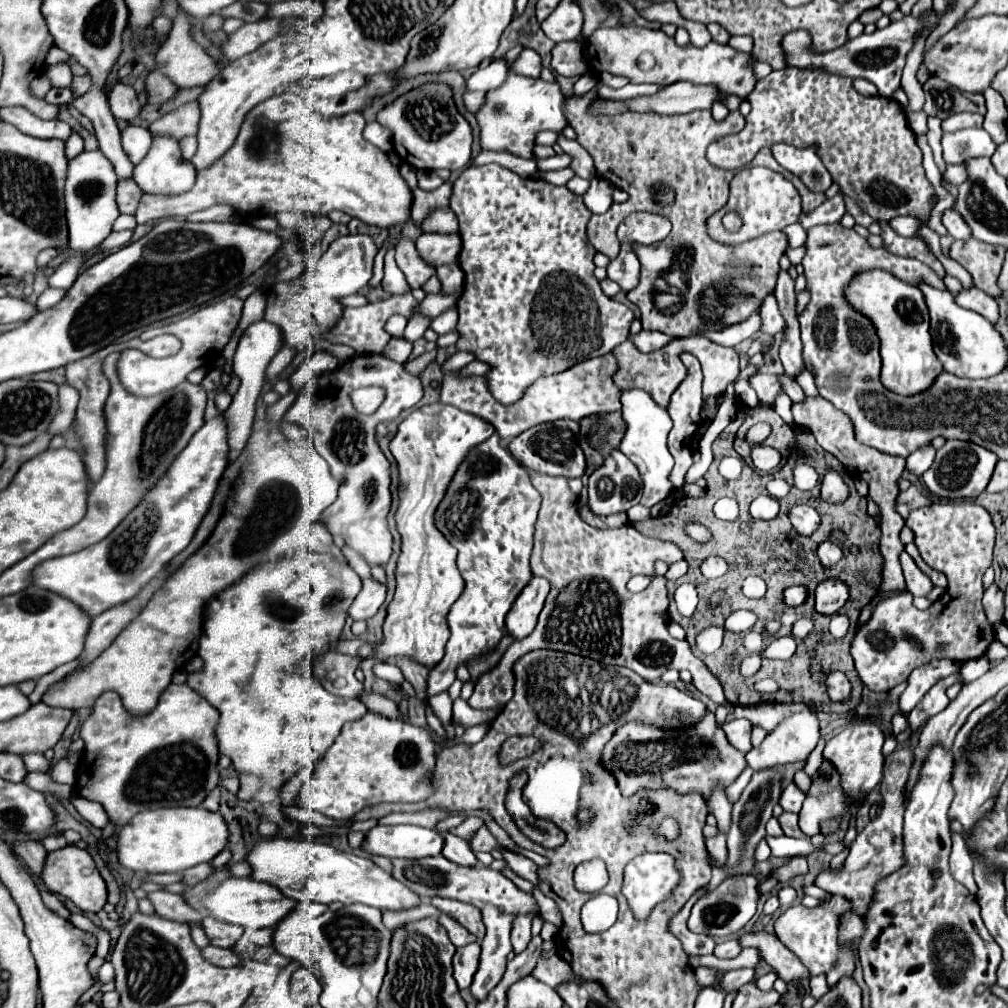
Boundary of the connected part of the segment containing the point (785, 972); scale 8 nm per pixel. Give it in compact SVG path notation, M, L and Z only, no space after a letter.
M761 930L741 934L739 944L741 948L753 946L783 982L799 982L803 978L809 978L809 970L803 966L803 962L791 950L787 950L787 946L783 946L781 940L771 932Z

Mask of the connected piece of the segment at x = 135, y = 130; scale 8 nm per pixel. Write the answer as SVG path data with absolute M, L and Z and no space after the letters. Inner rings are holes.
M127 126L121 132L121 138L123 138L123 150L133 164L139 164L147 156L153 142L151 132L143 126Z

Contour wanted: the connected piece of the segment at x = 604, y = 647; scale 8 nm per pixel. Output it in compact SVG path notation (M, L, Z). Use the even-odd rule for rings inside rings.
M537 474L533 478L533 486L541 492L543 504L535 524L531 572L547 578L551 582L551 592L539 614L535 630L527 638L515 640L505 650L499 664L479 676L469 704L477 710L503 708L511 700L515 684L511 666L517 658L535 648L553 648L587 656L603 664L625 666L647 682L659 680L669 668L689 670L695 678L697 690L715 704L723 704L723 686L717 676L709 672L703 660L693 656L687 642L675 640L669 634L667 622L663 620L663 614L667 614L669 608L667 580L665 576L655 576L653 564L659 558L665 562L681 560L683 552L673 542L647 538L635 530L635 522L650 518L650 509L635 505L627 512L628 522L621 528L597 530L581 520L577 496L569 490L567 478ZM637 574L655 576L655 580L651 580L643 592L633 594L627 590L627 582Z

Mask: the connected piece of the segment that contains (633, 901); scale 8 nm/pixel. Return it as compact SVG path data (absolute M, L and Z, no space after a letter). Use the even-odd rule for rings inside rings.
M647 852L637 856L635 860L629 862L629 866L625 868L625 880L623 880L623 896L635 916L635 920L645 920L649 918L651 910L661 904L663 900L667 900L671 896L671 892L675 890L675 886L681 882L681 874L675 868L675 858L671 854L663 854L663 852Z

